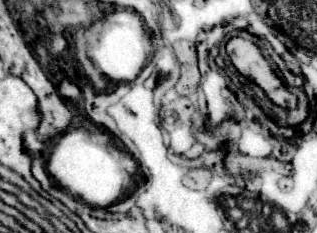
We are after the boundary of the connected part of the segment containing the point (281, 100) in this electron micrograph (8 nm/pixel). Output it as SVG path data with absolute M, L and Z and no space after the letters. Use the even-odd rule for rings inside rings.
M233 37L227 41L227 55L233 63L233 67L253 83L257 83L271 103L279 105L281 109L295 109L297 97L287 91L287 87L281 83L281 79L271 71L267 61L263 59L259 47L247 39Z

